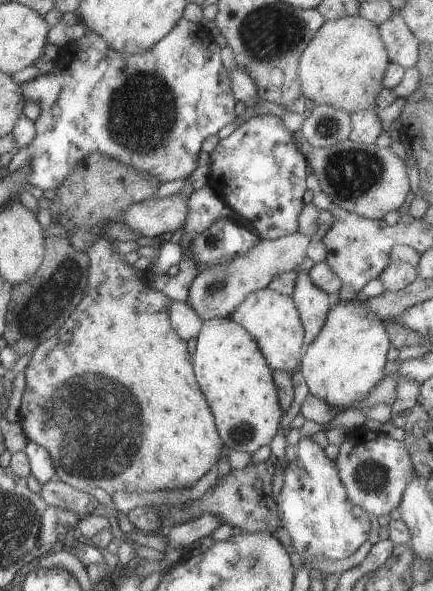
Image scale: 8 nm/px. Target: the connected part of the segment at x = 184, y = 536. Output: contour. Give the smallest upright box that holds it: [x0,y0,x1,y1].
[165,514,222,552]

